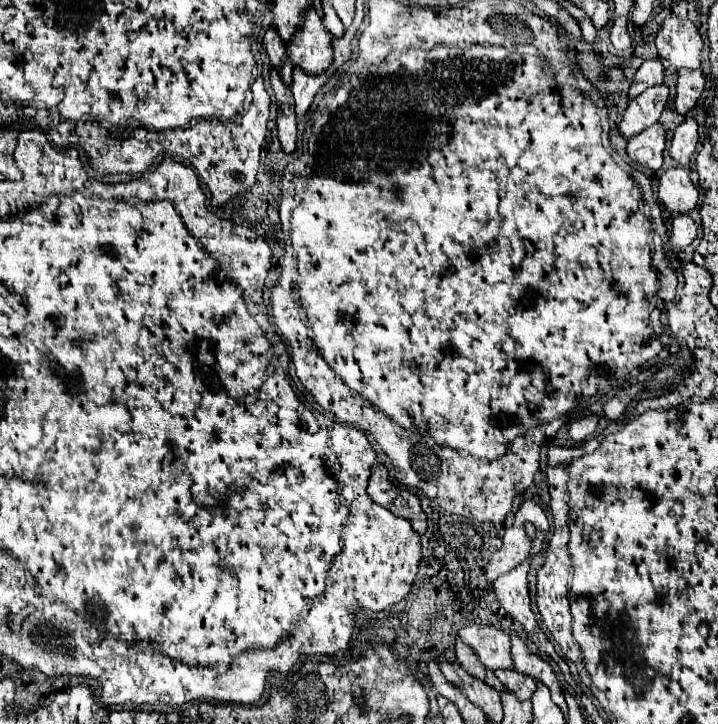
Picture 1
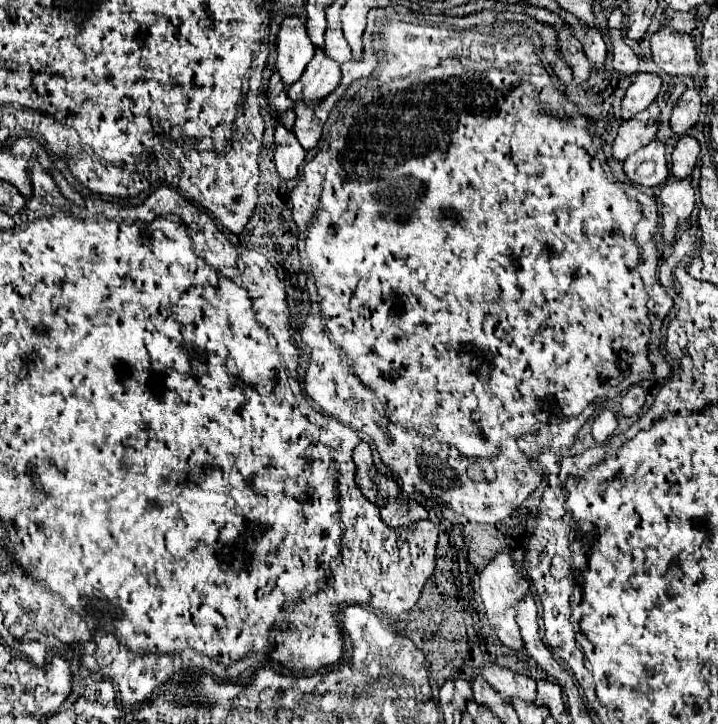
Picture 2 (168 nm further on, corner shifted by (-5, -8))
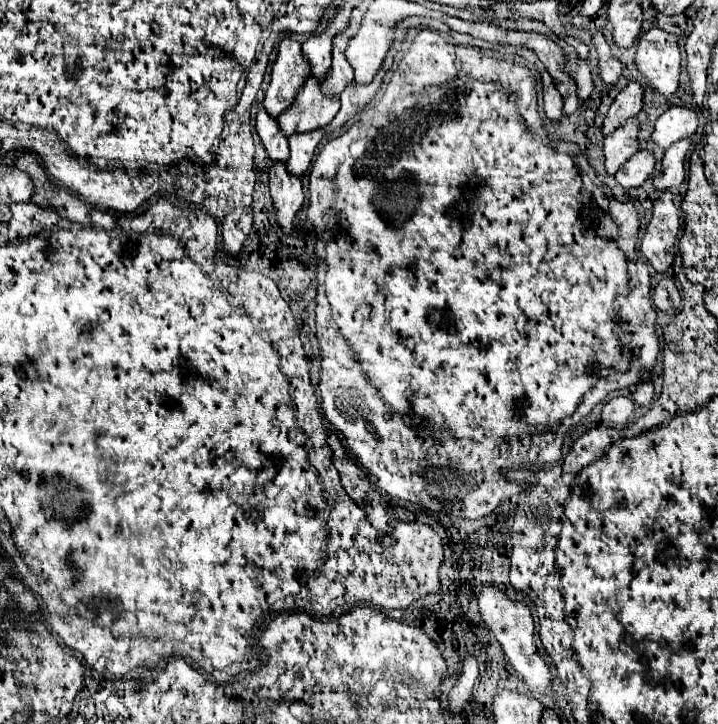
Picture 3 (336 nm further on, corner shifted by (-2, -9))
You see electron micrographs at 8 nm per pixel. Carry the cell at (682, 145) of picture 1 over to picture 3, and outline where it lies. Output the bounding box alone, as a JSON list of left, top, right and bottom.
[655,139,691,189]

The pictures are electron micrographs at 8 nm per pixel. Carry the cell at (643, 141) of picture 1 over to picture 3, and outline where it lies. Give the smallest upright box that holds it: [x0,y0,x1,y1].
[615,149,655,189]

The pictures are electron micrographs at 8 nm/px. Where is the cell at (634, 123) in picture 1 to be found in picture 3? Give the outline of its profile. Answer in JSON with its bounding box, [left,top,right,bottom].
[603,117,639,173]

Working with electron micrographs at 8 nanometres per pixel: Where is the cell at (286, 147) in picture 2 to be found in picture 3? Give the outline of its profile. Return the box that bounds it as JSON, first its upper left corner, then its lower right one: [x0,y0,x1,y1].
[269,163,303,233]

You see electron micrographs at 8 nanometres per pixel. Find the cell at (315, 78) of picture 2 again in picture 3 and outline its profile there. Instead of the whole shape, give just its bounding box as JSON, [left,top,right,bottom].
[279,75,339,135]

